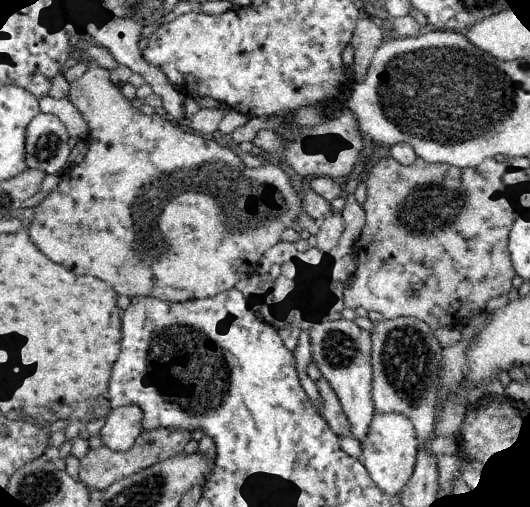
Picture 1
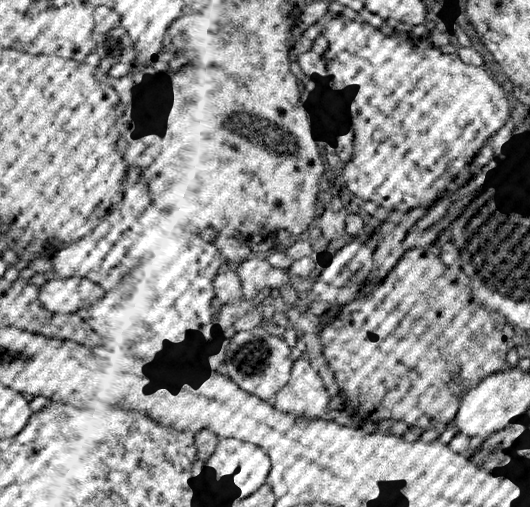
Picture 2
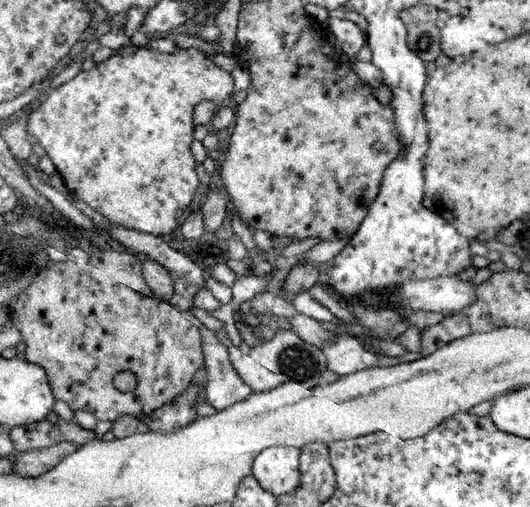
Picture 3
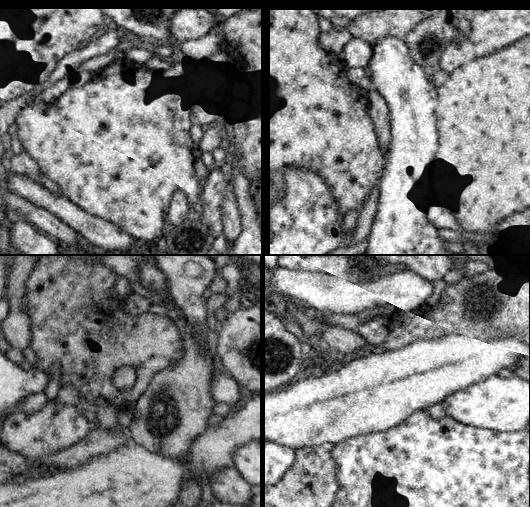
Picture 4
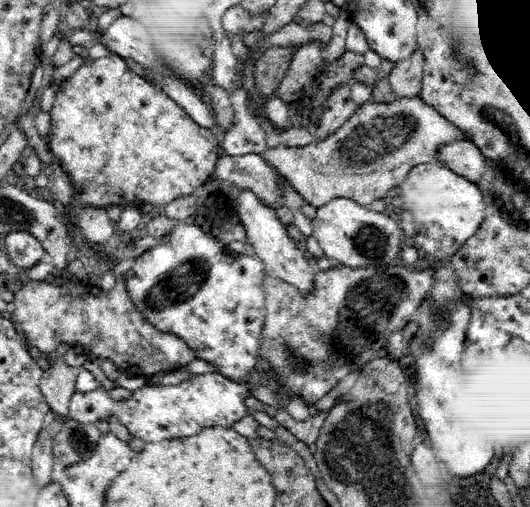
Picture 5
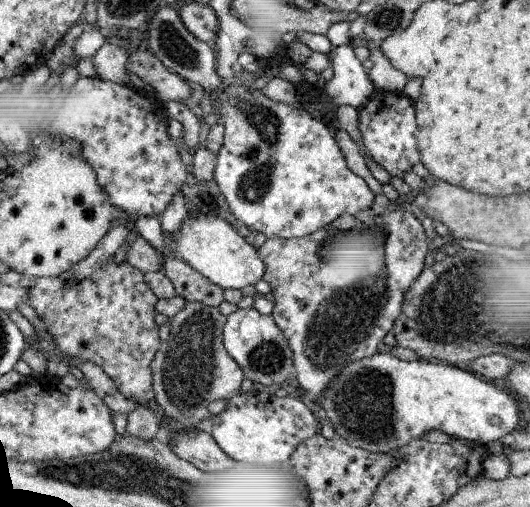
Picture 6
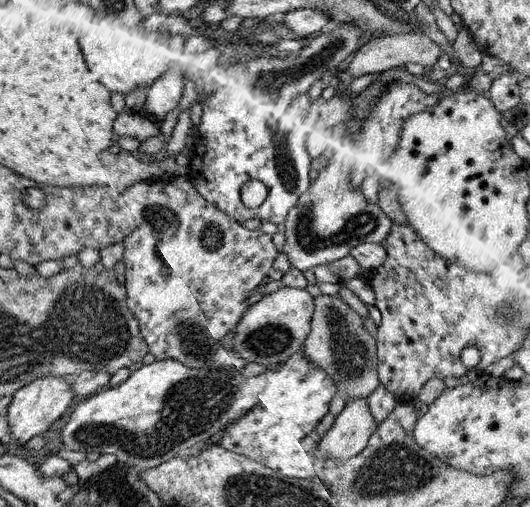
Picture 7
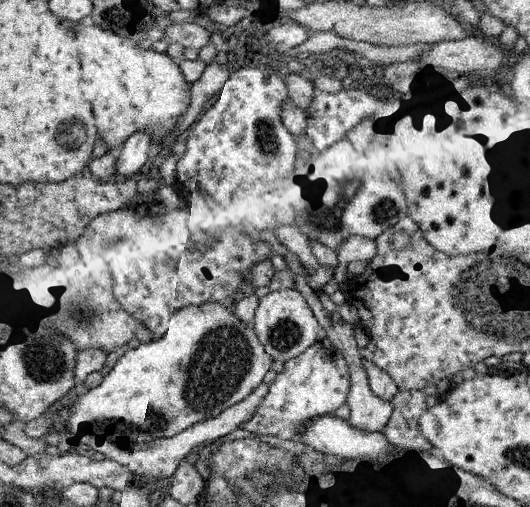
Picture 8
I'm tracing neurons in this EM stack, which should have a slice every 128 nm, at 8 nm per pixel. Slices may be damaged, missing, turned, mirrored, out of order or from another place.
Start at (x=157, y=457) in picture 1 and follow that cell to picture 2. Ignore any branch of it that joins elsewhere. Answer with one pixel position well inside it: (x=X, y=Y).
(x=6, y=304)

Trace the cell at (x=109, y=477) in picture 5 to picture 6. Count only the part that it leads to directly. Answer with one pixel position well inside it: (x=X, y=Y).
(x=415, y=52)

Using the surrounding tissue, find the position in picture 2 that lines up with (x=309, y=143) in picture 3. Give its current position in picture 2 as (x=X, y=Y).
(x=230, y=130)

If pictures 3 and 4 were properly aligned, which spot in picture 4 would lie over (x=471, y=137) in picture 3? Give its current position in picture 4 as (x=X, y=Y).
(x=477, y=146)

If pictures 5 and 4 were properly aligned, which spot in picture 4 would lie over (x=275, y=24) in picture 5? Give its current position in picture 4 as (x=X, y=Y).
(x=30, y=312)

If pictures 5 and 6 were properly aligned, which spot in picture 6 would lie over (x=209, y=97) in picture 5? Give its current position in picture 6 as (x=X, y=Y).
(x=101, y=237)

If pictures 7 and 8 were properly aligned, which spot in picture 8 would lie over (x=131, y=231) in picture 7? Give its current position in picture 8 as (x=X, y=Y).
(x=90, y=232)

